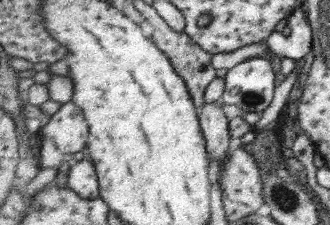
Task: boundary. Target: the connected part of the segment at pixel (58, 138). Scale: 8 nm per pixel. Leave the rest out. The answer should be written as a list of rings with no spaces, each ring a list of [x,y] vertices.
[[[70,101],[60,106],[50,122],[40,130],[40,138],[52,137],[54,144],[66,157],[89,145],[90,125],[82,107]]]

